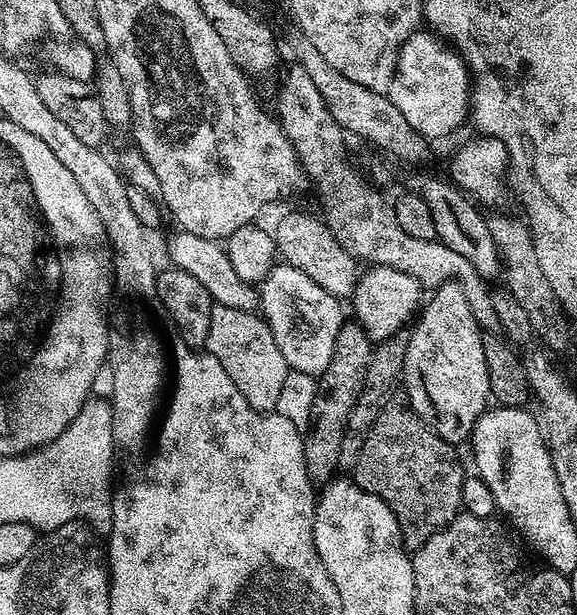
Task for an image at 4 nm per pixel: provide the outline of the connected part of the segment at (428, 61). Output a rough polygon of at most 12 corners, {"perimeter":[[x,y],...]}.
{"perimeter":[[420,29],[385,93],[434,141],[468,118],[471,75],[450,43]]}

